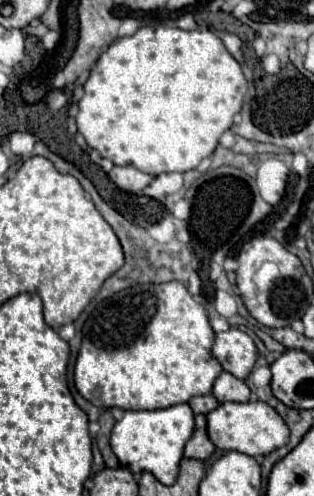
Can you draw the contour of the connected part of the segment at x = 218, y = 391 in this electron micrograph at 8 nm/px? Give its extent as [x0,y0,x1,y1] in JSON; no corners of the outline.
[212,373,250,403]

